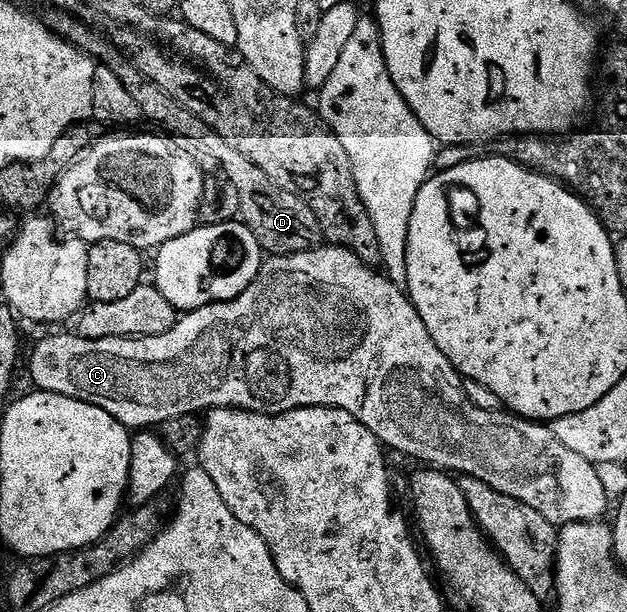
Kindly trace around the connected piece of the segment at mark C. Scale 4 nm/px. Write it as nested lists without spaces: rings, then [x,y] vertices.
[[[335,246],[312,248],[308,252],[299,252],[289,256],[274,256],[265,259],[260,273],[246,286],[238,298],[227,300],[221,304],[207,304],[196,308],[193,312],[185,312],[177,319],[176,325],[166,334],[157,336],[123,336],[122,338],[98,338],[91,340],[79,334],[73,336],[48,336],[36,344],[32,352],[32,361],[28,364],[28,372],[37,389],[50,394],[62,394],[66,398],[74,398],[86,402],[90,406],[98,406],[106,410],[129,430],[148,430],[170,422],[170,418],[184,418],[207,414],[213,408],[241,408],[247,412],[257,412],[267,416],[286,414],[299,408],[337,408],[346,410],[346,414],[354,414],[370,434],[379,438],[385,449],[401,452],[404,456],[413,456],[424,466],[441,469],[449,474],[459,474],[478,478],[478,482],[486,482],[498,494],[506,494],[510,498],[518,498],[518,502],[526,502],[533,510],[538,510],[542,518],[552,524],[563,526],[578,522],[600,522],[605,519],[604,511],[610,507],[606,490],[602,490],[602,482],[598,479],[596,465],[591,464],[582,454],[574,454],[567,446],[562,446],[558,438],[554,438],[551,427],[534,420],[525,420],[507,410],[482,410],[470,398],[464,389],[465,379],[456,371],[455,366],[434,346],[434,338],[430,338],[430,330],[426,330],[426,322],[418,314],[418,310],[409,300],[407,291],[401,285],[389,280],[387,275],[376,273],[375,267],[366,265],[350,250]]]

